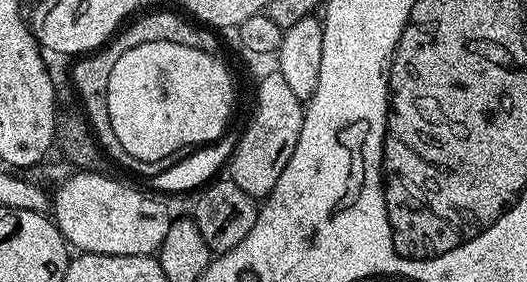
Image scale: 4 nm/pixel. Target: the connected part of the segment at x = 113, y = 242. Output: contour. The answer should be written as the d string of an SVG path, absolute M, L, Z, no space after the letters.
M74 171L66 182L53 190L54 213L52 212L52 220L62 232L67 246L73 247L78 253L99 253L117 257L154 255L164 243L164 235L168 235L172 214L166 210L164 202L157 201L157 196L151 196L141 193L138 189L133 189L130 185L125 185L122 181L117 181L114 175Z

